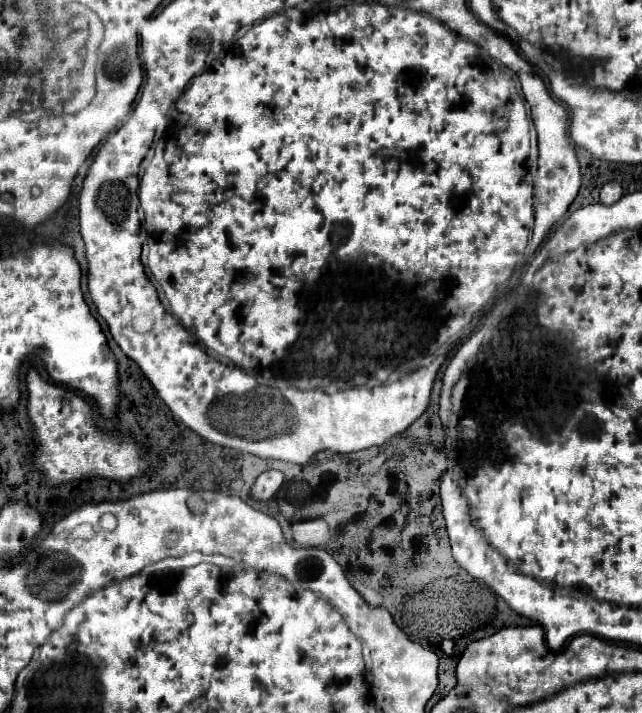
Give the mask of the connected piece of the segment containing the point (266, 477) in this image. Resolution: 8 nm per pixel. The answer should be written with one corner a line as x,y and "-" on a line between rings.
266,471
262,473
256,483
252,485
252,497
258,499
258,501
268,501
282,485
284,477
280,471

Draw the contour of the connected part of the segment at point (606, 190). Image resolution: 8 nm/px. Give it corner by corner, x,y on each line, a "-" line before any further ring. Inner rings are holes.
610,181
600,189
600,203
604,205
616,203
620,197
622,197
622,187
616,181

